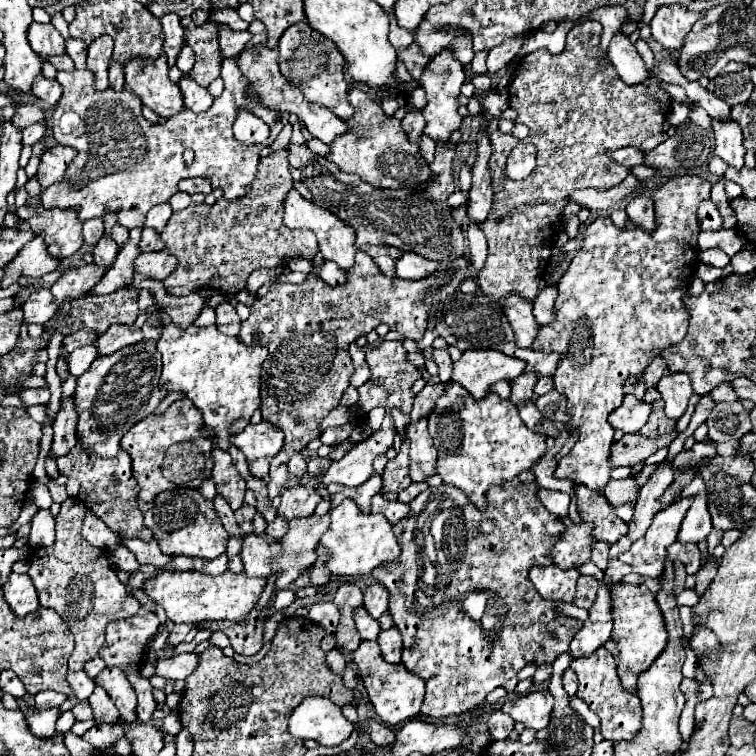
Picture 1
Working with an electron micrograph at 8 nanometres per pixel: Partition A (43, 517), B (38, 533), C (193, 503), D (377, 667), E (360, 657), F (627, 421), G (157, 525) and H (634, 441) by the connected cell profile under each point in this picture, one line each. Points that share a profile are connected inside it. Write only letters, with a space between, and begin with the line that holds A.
A B
C G
D E
F
H

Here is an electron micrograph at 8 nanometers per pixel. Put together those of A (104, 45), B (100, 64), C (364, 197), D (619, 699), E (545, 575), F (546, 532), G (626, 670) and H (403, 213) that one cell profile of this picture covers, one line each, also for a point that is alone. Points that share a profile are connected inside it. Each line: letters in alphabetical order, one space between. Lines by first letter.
A B
C H
D
E
F
G

